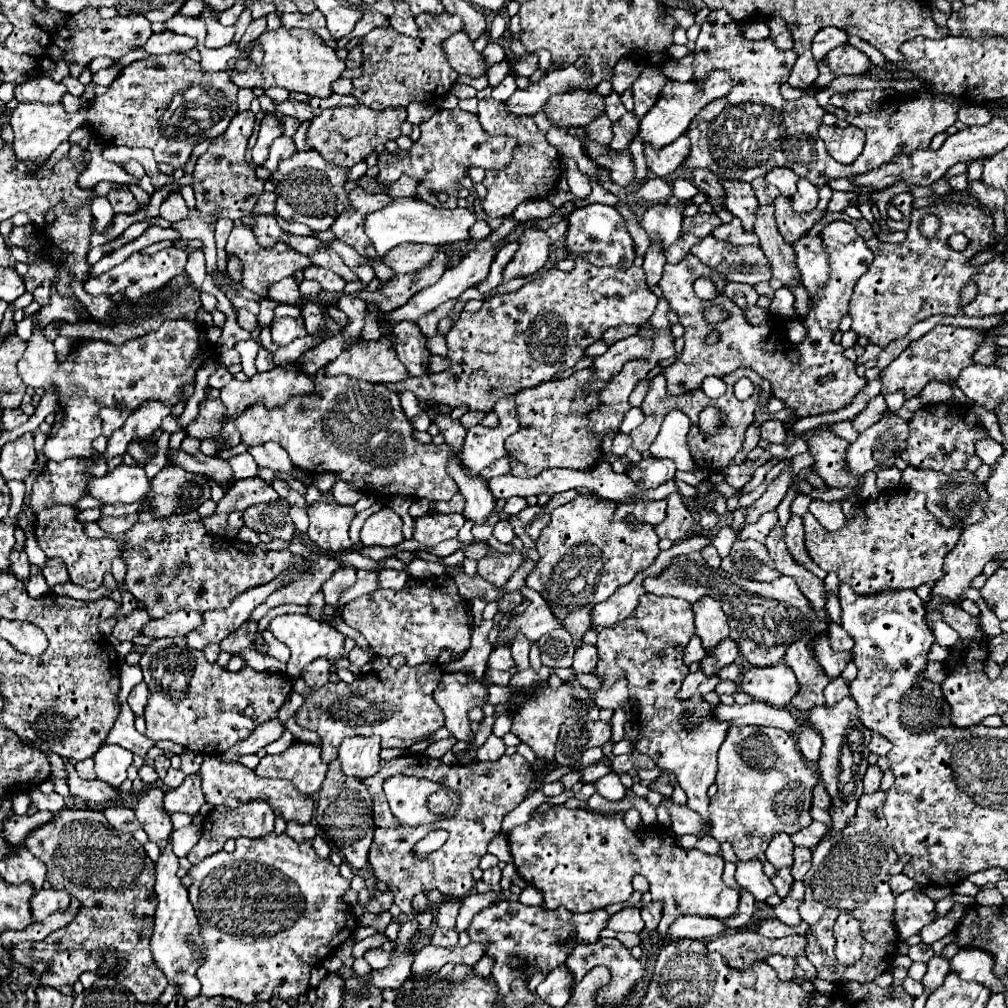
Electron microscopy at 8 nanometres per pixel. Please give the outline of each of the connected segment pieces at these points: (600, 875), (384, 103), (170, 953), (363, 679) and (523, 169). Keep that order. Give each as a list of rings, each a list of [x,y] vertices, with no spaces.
[[[555,805],[549,811],[533,811],[525,825],[517,825],[509,831],[509,847],[513,855],[513,863],[519,875],[537,887],[543,895],[541,907],[557,909],[567,907],[575,913],[585,913],[593,909],[603,909],[607,905],[625,903],[632,895],[633,875],[641,873],[651,887],[653,899],[661,899],[665,903],[663,917],[659,923],[659,933],[665,935],[669,925],[681,915],[699,915],[699,917],[717,917],[725,919],[737,911],[739,893],[729,889],[723,879],[723,857],[707,855],[697,849],[681,849],[677,841],[671,837],[669,829],[661,825],[641,827],[639,831],[629,831],[623,821],[624,814],[601,815],[587,809],[567,809],[565,805]]]
[[[447,13],[441,15],[417,15],[419,35],[417,39],[399,35],[393,27],[373,29],[363,37],[363,75],[353,79],[351,95],[359,99],[359,103],[383,111],[387,107],[407,107],[411,101],[419,103],[437,103],[441,101],[457,81],[457,73],[447,65],[447,57],[443,55],[441,43],[461,31],[463,23],[459,17],[451,17]]]
[[[171,841],[163,855],[159,857],[155,865],[155,893],[159,899],[157,913],[155,913],[155,931],[151,937],[151,953],[155,957],[157,967],[165,973],[169,983],[175,983],[181,987],[181,993],[185,999],[197,997],[199,995],[199,979],[195,977],[195,971],[199,967],[199,961],[193,959],[193,951],[187,945],[187,939],[193,939],[193,943],[201,949],[201,937],[199,937],[199,925],[197,925],[197,915],[191,907],[191,901],[187,897],[187,887],[181,883],[181,879],[175,875],[179,869],[179,859],[171,849]]]
[[[421,663],[417,667],[403,665],[399,669],[385,667],[383,671],[369,671],[357,677],[351,685],[327,683],[321,689],[305,689],[305,703],[297,711],[297,723],[315,731],[321,739],[323,761],[337,759],[337,749],[343,737],[371,737],[379,735],[383,747],[409,749],[411,745],[429,739],[437,729],[445,725],[443,712],[433,699],[433,691],[439,683],[439,669],[433,663]]]
[[[485,97],[479,101],[479,121],[487,135],[511,135],[517,139],[517,151],[515,159],[505,169],[499,171],[485,171],[483,185],[487,189],[487,197],[483,199],[483,211],[489,217],[507,217],[513,213],[513,209],[529,199],[543,199],[547,197],[557,183],[559,171],[559,153],[553,145],[547,143],[541,129],[537,129],[533,117],[529,115],[513,115],[507,113],[503,103],[495,103],[495,99]]]

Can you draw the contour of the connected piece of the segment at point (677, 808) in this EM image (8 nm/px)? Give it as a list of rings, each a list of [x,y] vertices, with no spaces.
[[[663,797],[669,801],[669,817],[671,817],[671,829],[677,833],[677,835],[709,835],[709,829],[705,829],[701,825],[701,819],[695,811],[691,811],[687,805],[675,805],[671,801],[671,797]]]

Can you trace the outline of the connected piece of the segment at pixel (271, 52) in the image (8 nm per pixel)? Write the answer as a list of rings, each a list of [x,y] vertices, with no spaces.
[[[285,27],[273,29],[273,31],[265,31],[259,39],[257,45],[261,45],[263,49],[263,63],[257,67],[253,61],[247,67],[247,71],[243,71],[243,83],[237,83],[239,87],[285,87],[287,91],[297,91],[297,93],[307,93],[309,97],[329,97],[331,95],[331,83],[335,79],[339,79],[339,75],[345,69],[345,61],[337,57],[337,53],[323,45],[323,41],[317,35],[311,35],[311,31],[307,29],[291,29],[287,31]]]

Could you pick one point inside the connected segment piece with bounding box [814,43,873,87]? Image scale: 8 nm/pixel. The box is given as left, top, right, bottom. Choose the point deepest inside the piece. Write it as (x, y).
(846, 60)

